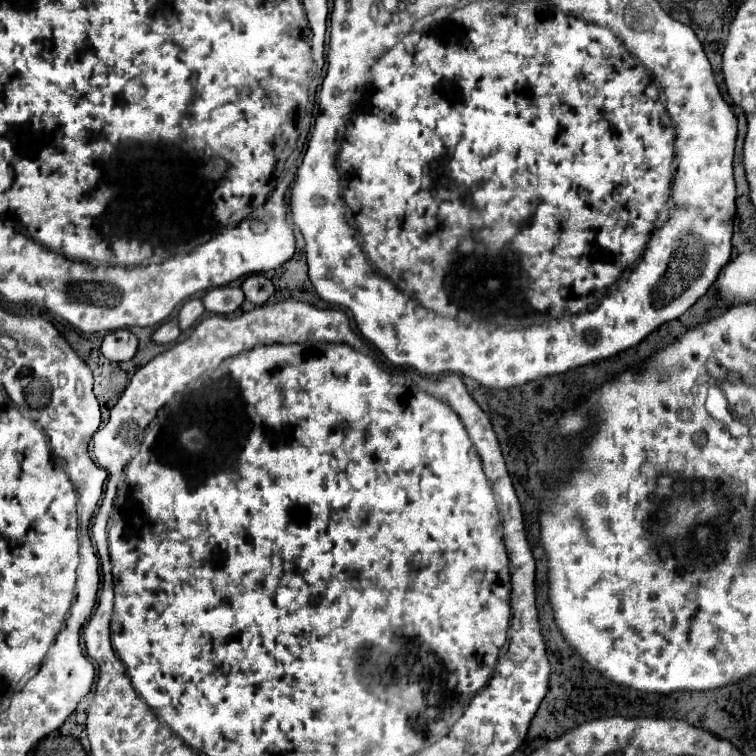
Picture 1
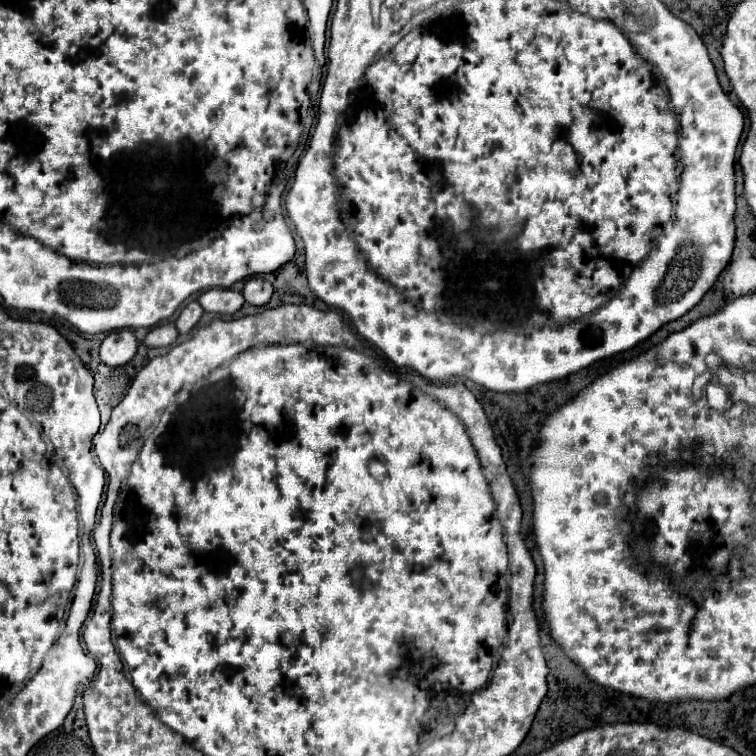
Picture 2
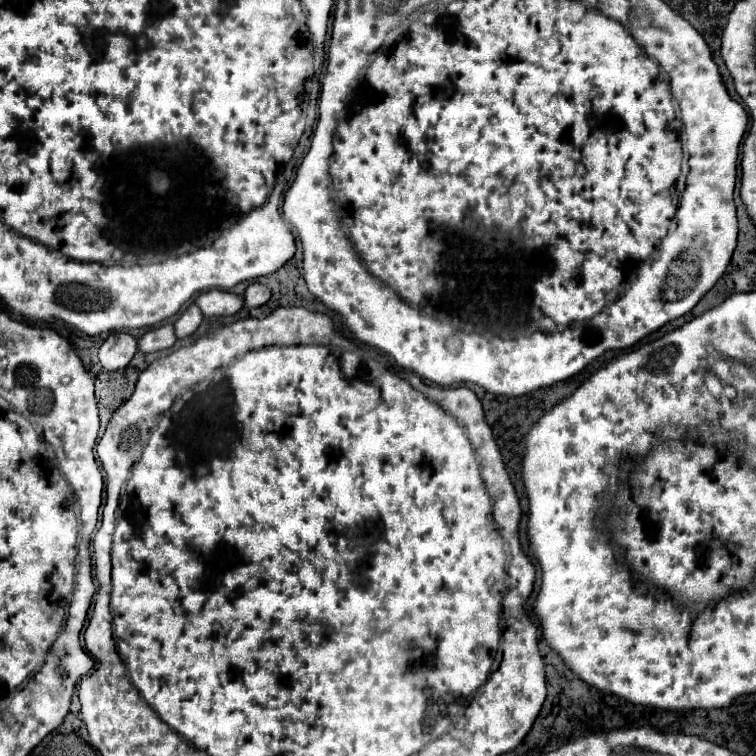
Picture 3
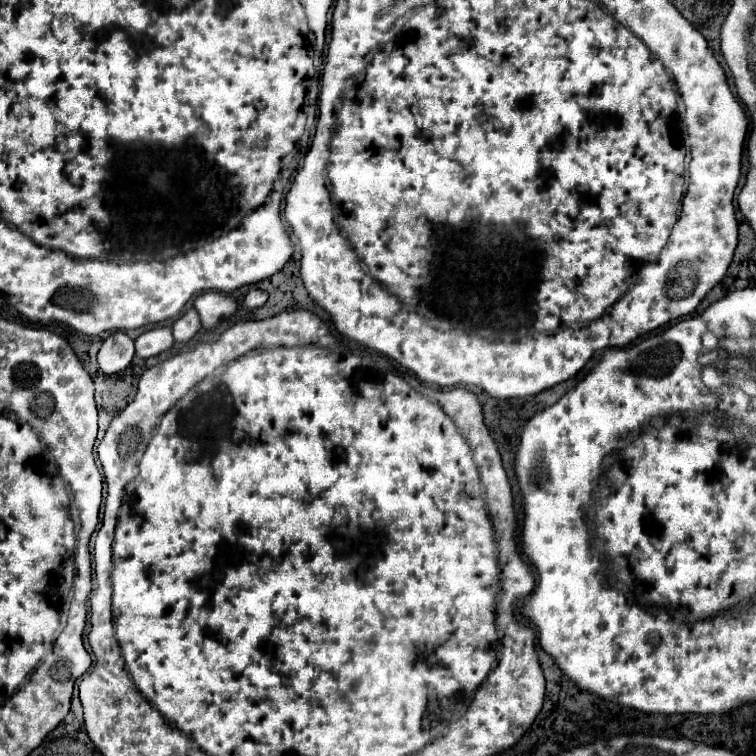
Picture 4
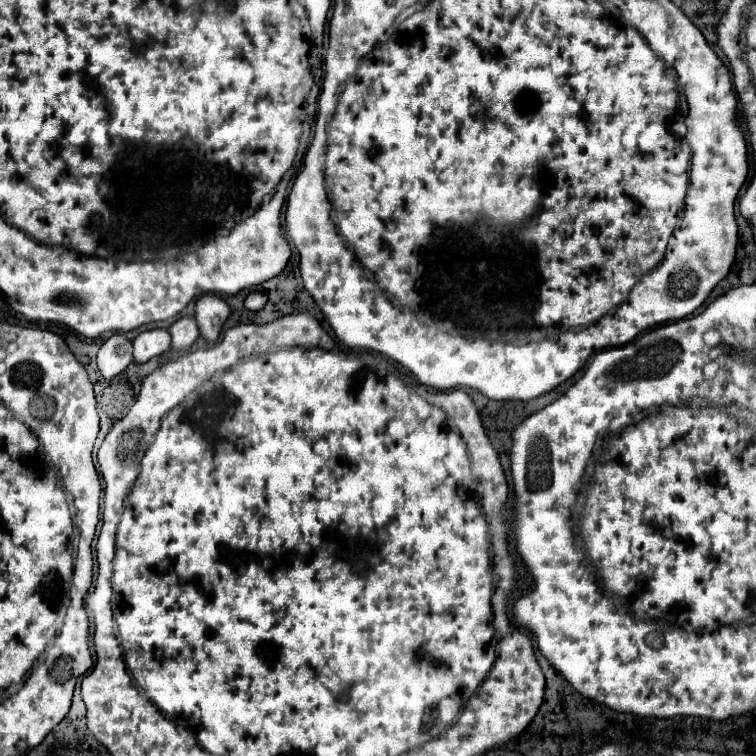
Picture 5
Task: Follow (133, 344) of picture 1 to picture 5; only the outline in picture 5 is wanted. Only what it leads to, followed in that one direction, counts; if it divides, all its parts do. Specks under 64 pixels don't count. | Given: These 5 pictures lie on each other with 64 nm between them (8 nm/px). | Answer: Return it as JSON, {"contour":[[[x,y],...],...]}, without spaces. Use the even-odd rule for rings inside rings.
{"contour":[[[114,334],[112,338],[108,338],[98,350],[98,370],[106,380],[118,376],[130,362],[132,342],[122,334]]]}

